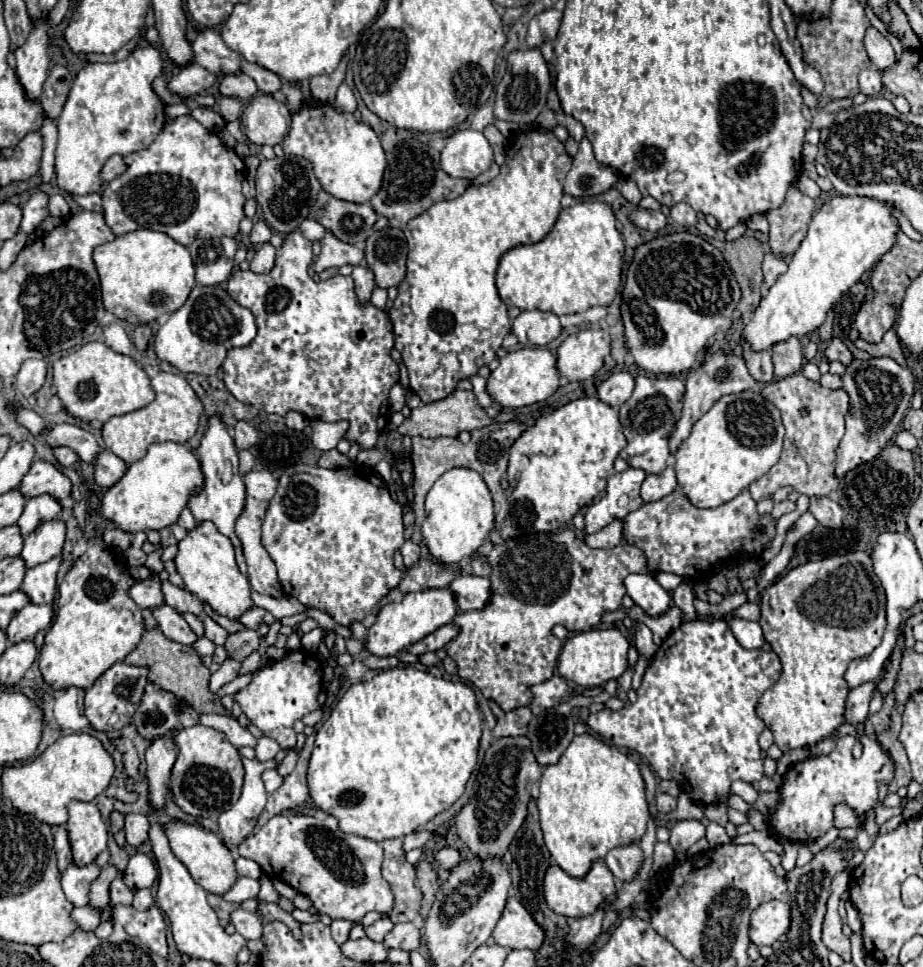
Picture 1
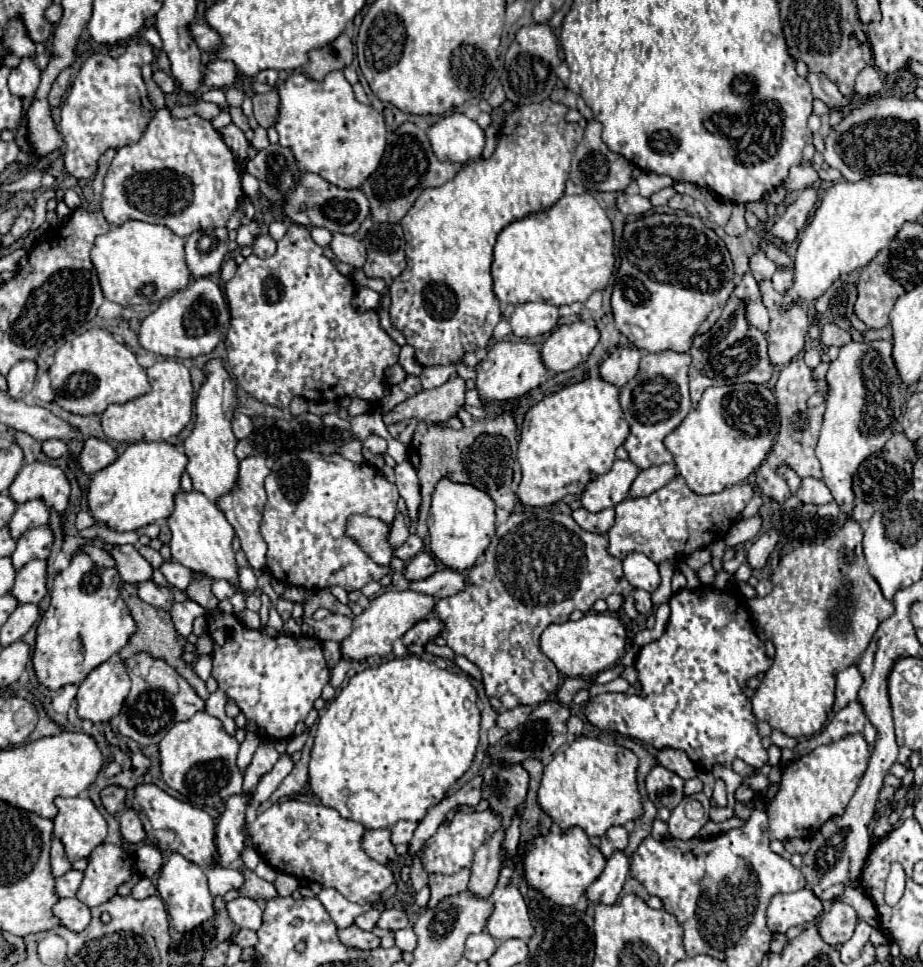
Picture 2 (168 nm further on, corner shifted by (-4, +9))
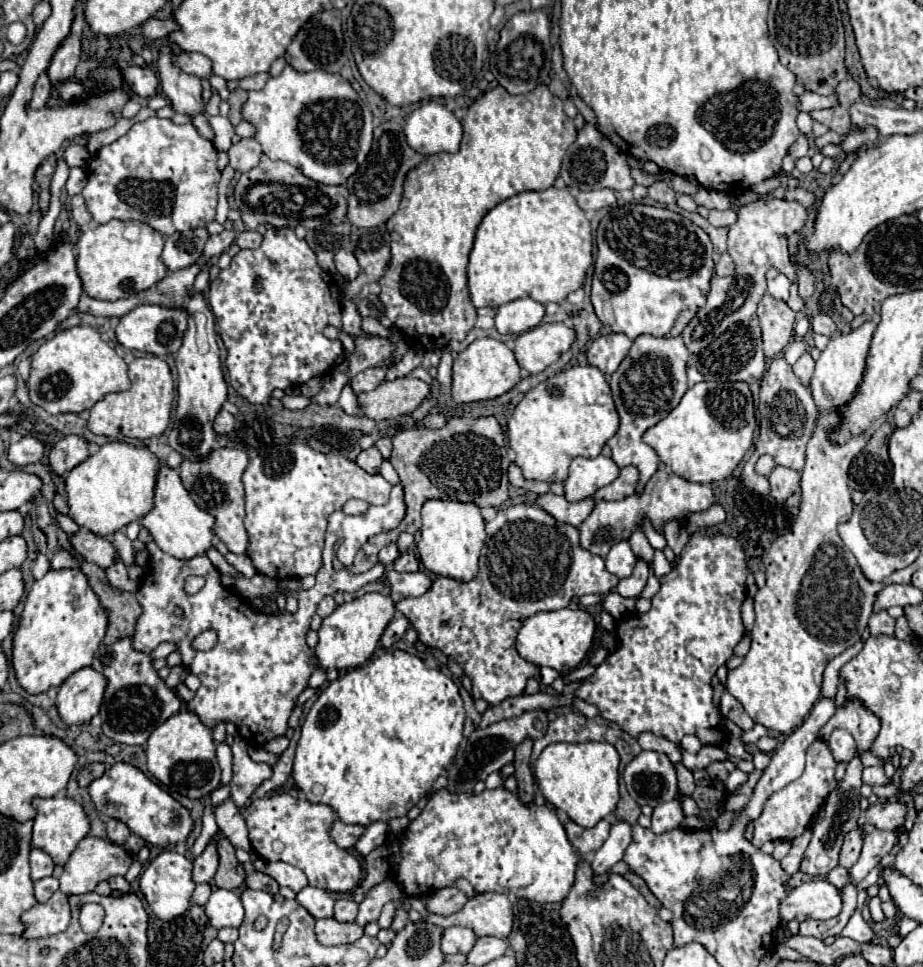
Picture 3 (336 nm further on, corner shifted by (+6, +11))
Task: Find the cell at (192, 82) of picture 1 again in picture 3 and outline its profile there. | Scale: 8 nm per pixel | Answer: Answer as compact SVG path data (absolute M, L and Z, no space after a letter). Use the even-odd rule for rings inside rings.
M129 65L127 69L121 71L123 81L129 85L129 89L141 97L141 99L149 99L151 95L157 93L157 77L149 67L137 67L137 65Z

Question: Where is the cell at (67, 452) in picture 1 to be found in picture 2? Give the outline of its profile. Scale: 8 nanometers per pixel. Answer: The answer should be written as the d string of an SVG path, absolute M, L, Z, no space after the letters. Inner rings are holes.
M49 439L49 441L43 441L43 451L47 457L57 459L67 453L67 443L61 439Z

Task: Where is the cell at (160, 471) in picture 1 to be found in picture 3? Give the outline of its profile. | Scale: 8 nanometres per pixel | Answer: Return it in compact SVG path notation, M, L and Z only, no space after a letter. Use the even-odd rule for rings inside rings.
M123 441L105 443L97 453L73 467L65 479L67 515L95 535L109 537L131 521L139 521L153 507L153 485L161 461L147 451Z

